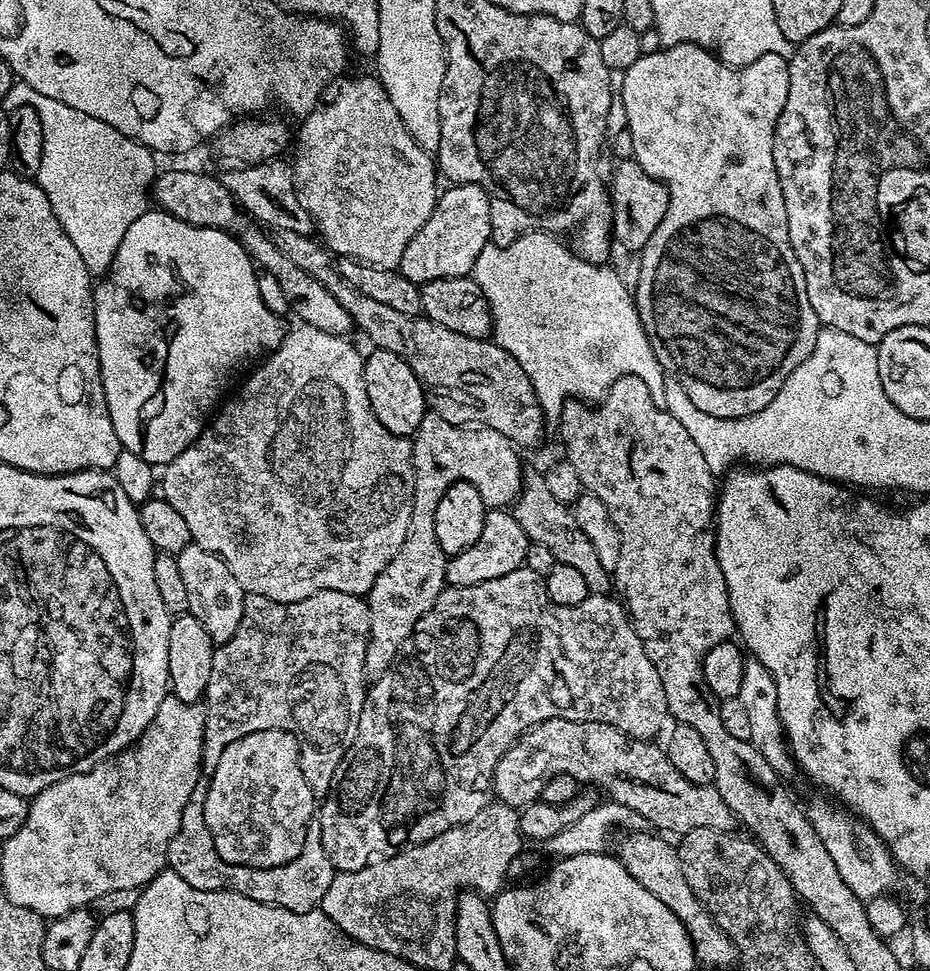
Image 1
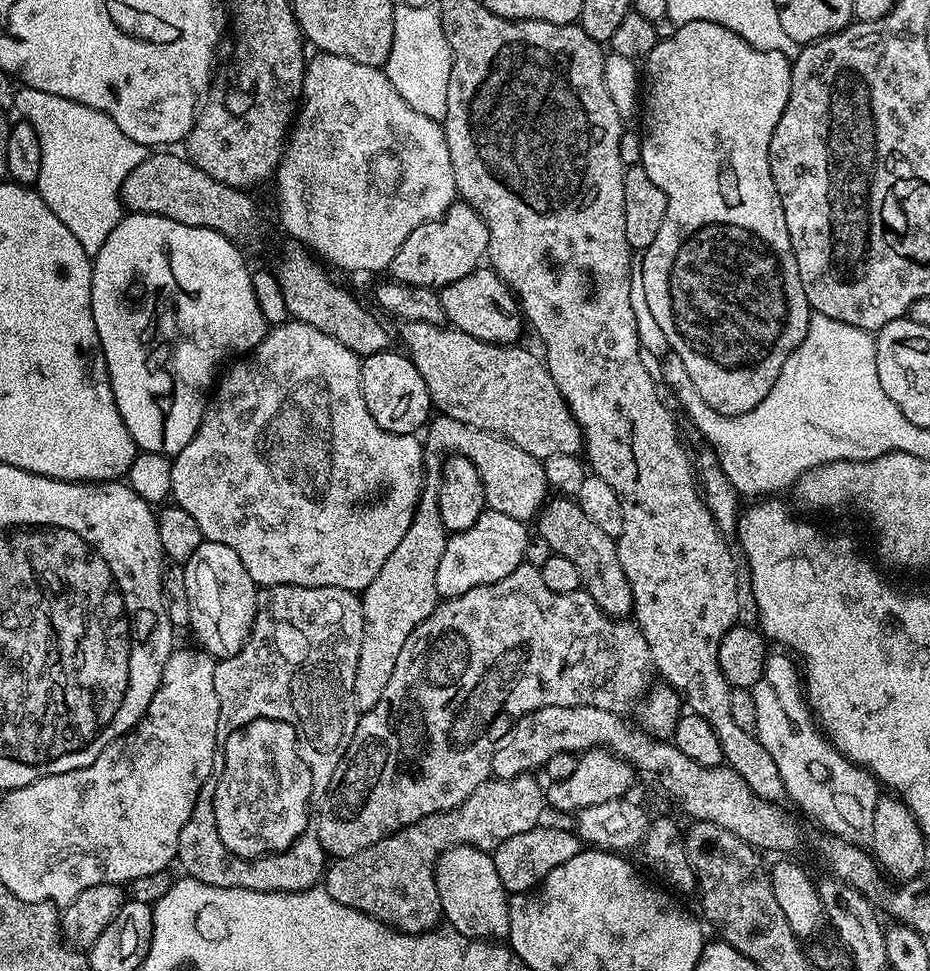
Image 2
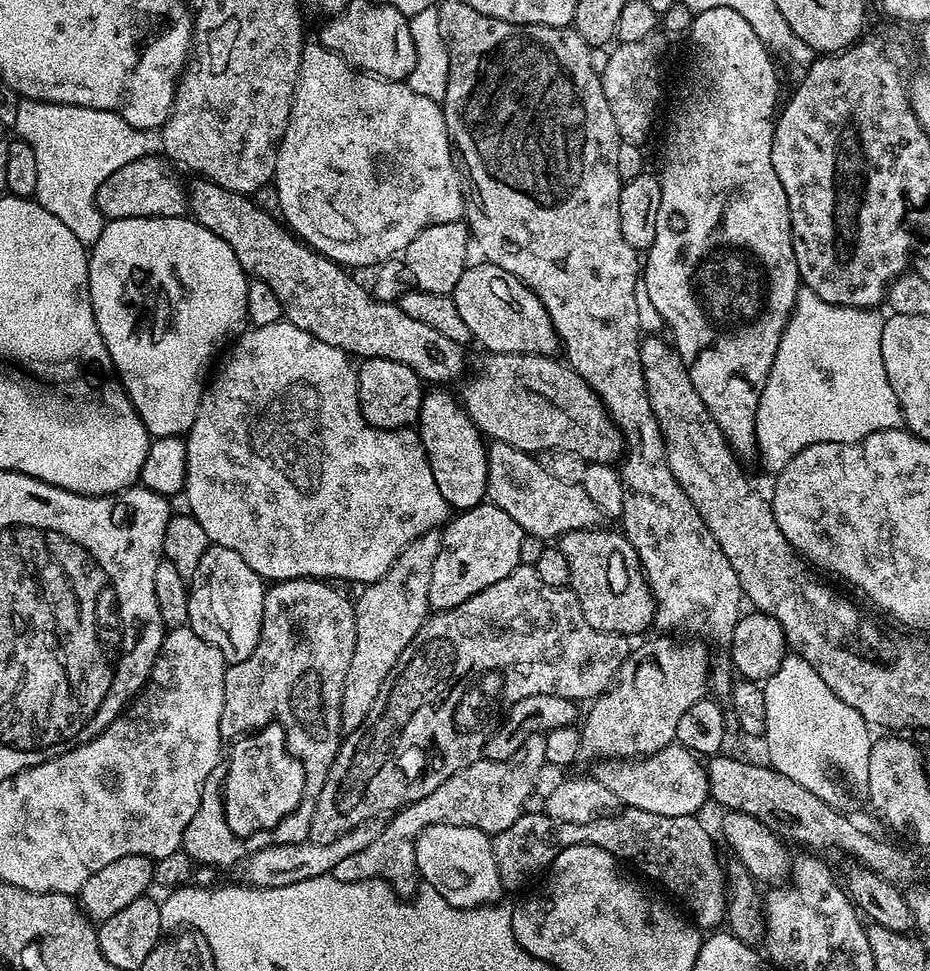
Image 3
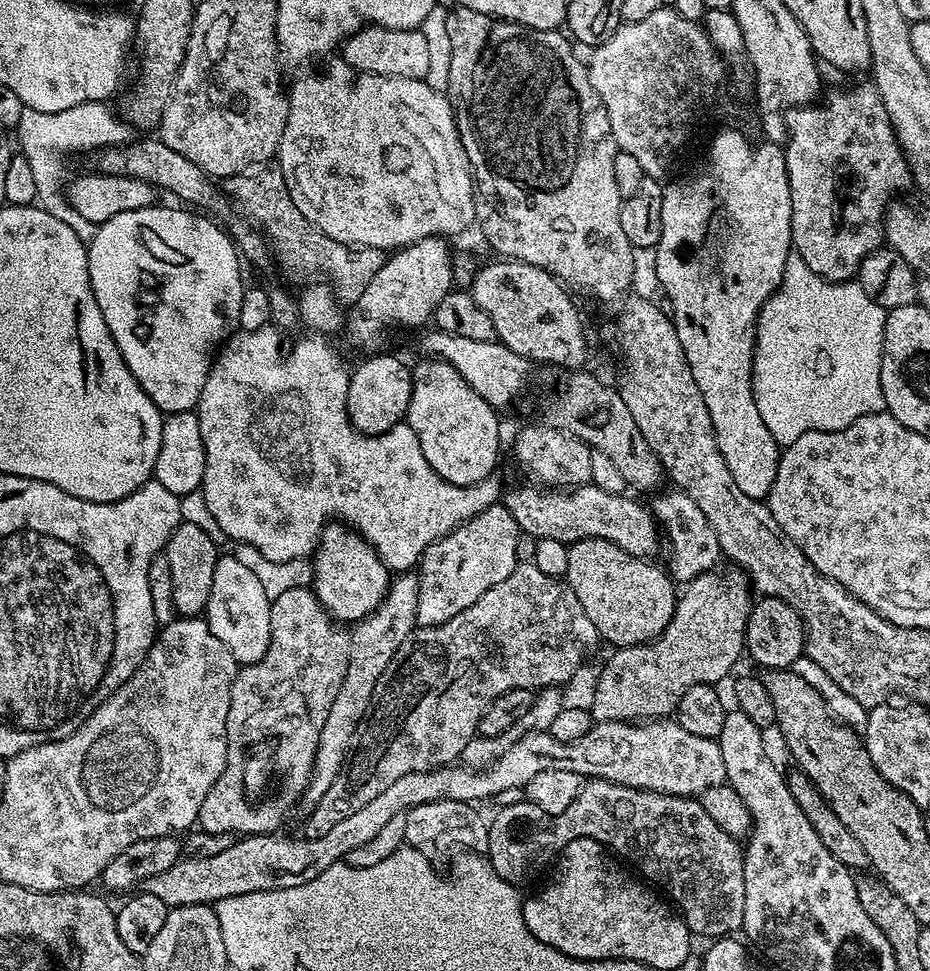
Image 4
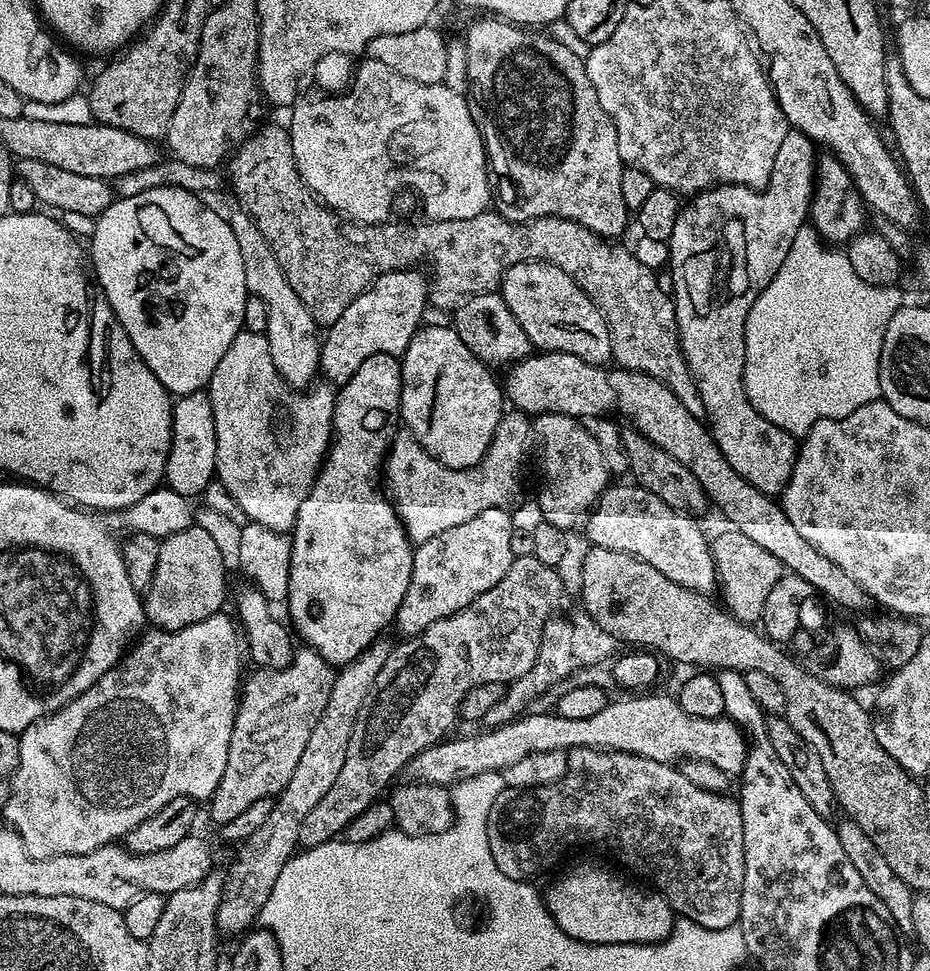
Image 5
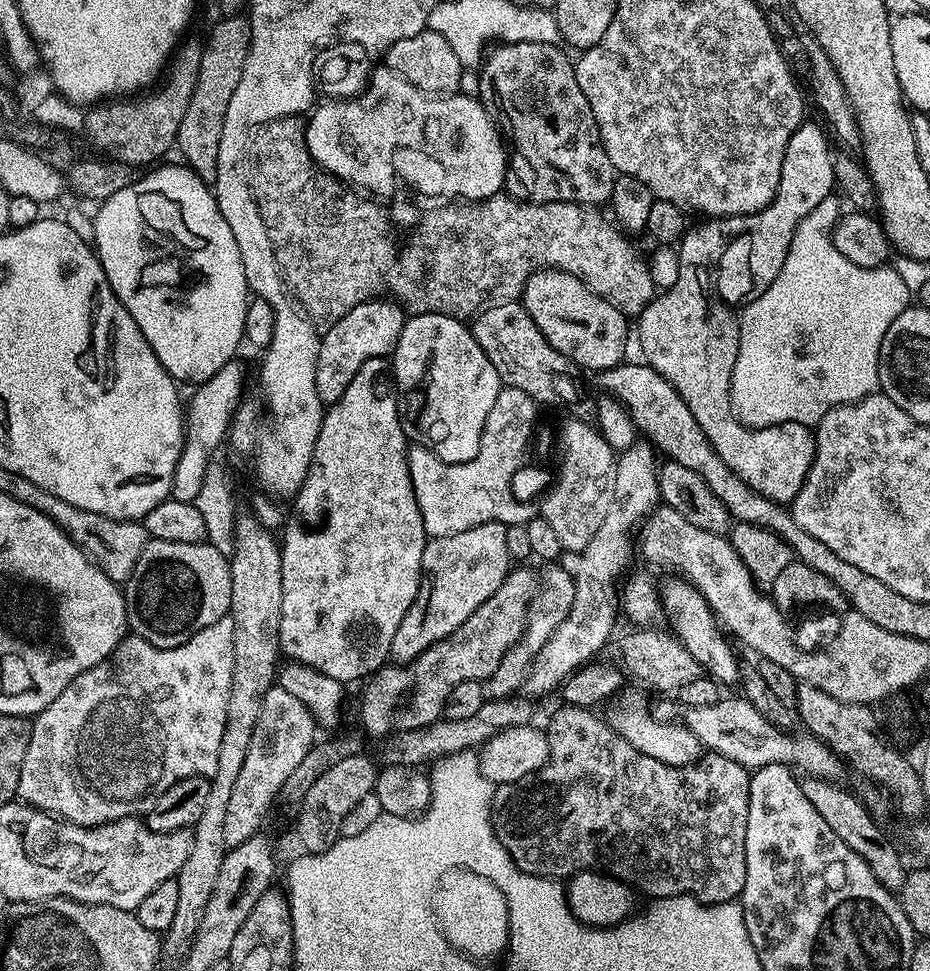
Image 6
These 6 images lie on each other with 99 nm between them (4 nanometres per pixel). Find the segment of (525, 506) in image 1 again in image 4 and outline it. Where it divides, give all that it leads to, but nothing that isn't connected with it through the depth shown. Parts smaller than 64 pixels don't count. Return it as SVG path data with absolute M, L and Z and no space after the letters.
M586 538L568 545L570 563L566 565L566 583L574 590L574 598L582 602L582 610L586 610L586 618L594 622L596 635L601 641L609 640L616 648L629 648L635 644L648 644L666 630L678 601L678 588L671 575L663 567L660 568L651 559L626 554L614 542L606 542L602 538Z

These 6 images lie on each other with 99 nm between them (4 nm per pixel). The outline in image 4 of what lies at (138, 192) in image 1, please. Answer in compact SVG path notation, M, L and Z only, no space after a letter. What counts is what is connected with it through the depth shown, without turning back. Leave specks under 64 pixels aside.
M95 100L82 102L82 106L70 106L70 110L58 110L58 114L42 114L42 110L24 108L22 118L18 118L14 129L14 135L20 139L19 151L28 159L34 170L39 207L54 214L54 218L66 222L66 226L70 226L70 230L74 230L74 234L78 234L78 238L85 242L94 238L97 225L86 222L86 218L82 218L82 214L78 214L74 206L70 206L67 195L62 191L66 184L63 152L95 153L97 150L116 148L120 144L129 143L134 136L133 129L108 107L107 103Z

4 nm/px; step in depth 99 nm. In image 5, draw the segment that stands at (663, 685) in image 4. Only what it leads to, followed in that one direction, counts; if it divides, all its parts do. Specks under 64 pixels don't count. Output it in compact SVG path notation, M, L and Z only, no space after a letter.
M729 527L727 531L718 533L716 537L713 535L710 540L718 584L722 592L724 588L723 603L736 620L743 624L755 625L766 606L766 597L769 596L770 589L773 588L774 582L778 582L778 578L786 574L786 570L782 562L778 562L778 558L770 554L770 550L758 546L758 542L746 538L746 534L734 527Z

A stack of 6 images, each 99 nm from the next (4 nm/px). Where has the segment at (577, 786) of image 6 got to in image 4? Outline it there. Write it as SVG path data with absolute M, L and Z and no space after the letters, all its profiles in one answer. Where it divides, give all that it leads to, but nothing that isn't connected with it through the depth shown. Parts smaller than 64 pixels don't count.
M592 778L585 783L580 797L570 802L562 814L551 816L542 810L542 806L527 798L520 798L517 804L508 804L496 817L491 817L488 828L487 859L500 877L514 885L523 885L523 880L530 879L539 868L546 867L548 863L549 867L574 838L589 836L591 840L607 846L617 857L625 856L630 863L637 864L641 872L639 875L645 881L651 882L657 889L665 888L672 895L671 903L688 923L693 937L724 938L743 929L746 906L744 848L737 837L726 834L726 830L722 830L722 826L718 826L718 822L706 814L699 799L668 796L664 792L645 792L625 784Z

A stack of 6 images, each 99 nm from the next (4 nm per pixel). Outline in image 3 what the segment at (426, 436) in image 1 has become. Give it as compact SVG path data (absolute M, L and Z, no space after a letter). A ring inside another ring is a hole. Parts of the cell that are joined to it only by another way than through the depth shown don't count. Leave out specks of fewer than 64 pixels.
M493 440L487 449L488 487L494 490L494 496L496 492L500 508L518 522L525 534L552 542L567 532L594 528L601 523L600 508L594 506L590 494L586 494L580 483L558 478L543 463L539 464L533 453L518 450L506 442ZM433 530L414 538L414 542L410 542L402 550L402 554L398 554L398 558L390 566L390 570L386 570L386 574L382 574L382 578L378 578L372 584L363 585L359 589L360 597L355 597L354 654L350 657L350 670L346 670L346 682L342 686L342 708L340 710L340 722L345 729L357 728L370 714L370 710L374 706L374 698L378 698L378 690L382 690L382 686L388 675L394 670L398 658L402 658L402 650L406 650L406 646L410 646L414 634L418 634L421 626L428 621L430 573L434 571L434 558L438 558L440 537L441 533Z

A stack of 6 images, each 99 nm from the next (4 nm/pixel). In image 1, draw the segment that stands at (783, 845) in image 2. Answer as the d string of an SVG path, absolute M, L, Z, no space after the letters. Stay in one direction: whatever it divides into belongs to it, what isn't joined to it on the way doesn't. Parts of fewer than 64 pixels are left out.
M550 718L546 722L535 724L533 728L521 734L508 747L506 754L502 754L502 758L494 770L492 786L495 799L514 809L523 810L528 804L537 803L543 797L544 784L550 778L554 778L554 774L570 774L584 786L597 784L597 786L592 786L597 789L604 788L606 794L604 796L609 801L620 803L622 806L636 811L653 829L664 834L669 834L668 832L683 834L699 828L731 832L738 824L735 814L726 804L726 798L722 798L722 794L715 786L692 784L686 778L682 778L682 774L678 774L678 770L674 770L674 762L670 762L667 751L661 745L659 748L652 740L639 740L633 736L627 736L625 732L614 726L589 720Z

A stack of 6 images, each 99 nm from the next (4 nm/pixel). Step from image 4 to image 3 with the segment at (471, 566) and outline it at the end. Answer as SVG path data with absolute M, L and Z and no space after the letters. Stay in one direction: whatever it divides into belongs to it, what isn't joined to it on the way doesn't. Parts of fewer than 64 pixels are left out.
M485 502L453 515L443 525L438 558L434 558L434 571L430 573L430 609L445 612L466 602L466 598L474 598L486 586L502 582L506 574L521 565L518 549L524 535L518 522L496 502Z

